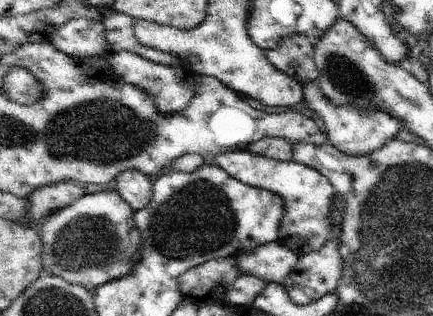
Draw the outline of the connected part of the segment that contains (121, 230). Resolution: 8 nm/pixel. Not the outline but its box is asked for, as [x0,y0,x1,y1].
[38,190,142,293]

